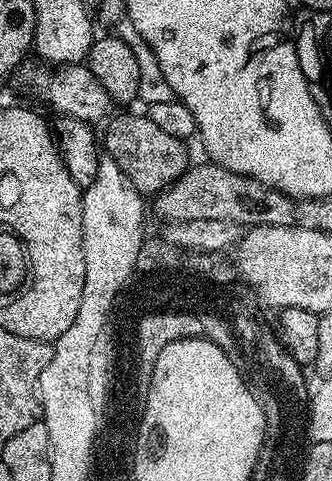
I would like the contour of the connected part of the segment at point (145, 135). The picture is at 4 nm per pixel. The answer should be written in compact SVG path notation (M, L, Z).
M146 114L140 116L119 116L113 115L107 121L104 136L102 132L102 148L130 178L130 182L141 194L155 194L164 188L169 188L183 172L190 167L188 161L188 144L179 140L152 122Z

